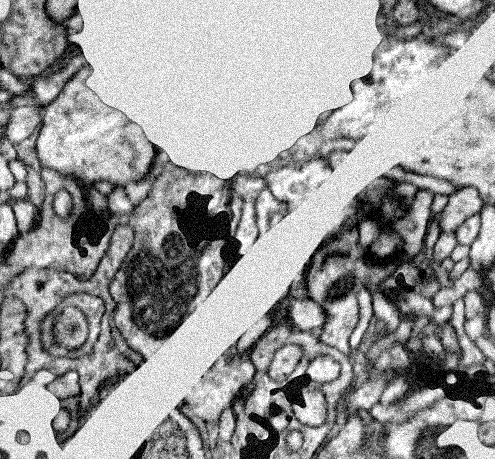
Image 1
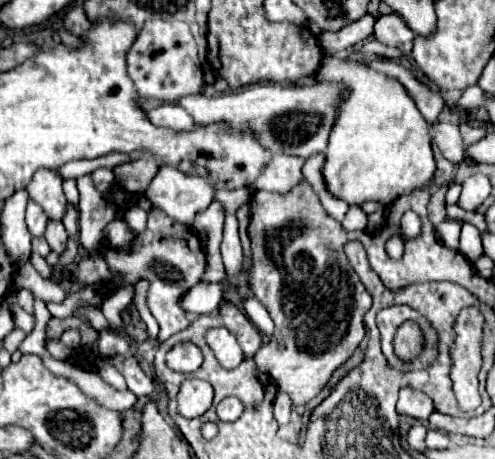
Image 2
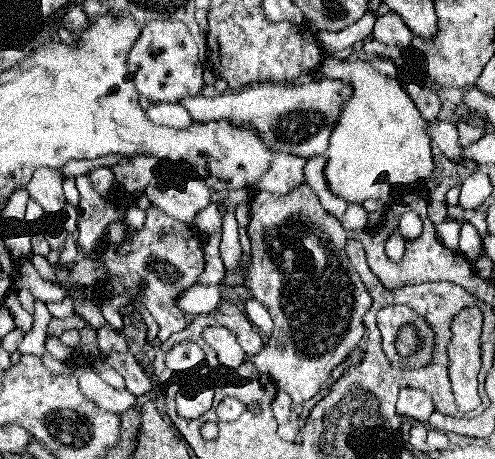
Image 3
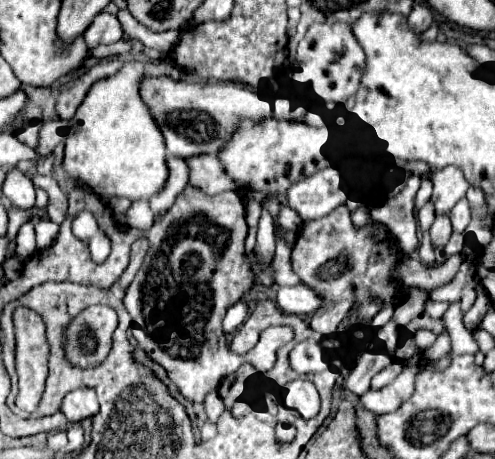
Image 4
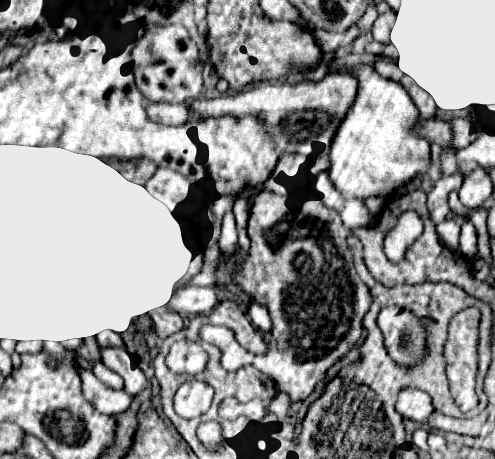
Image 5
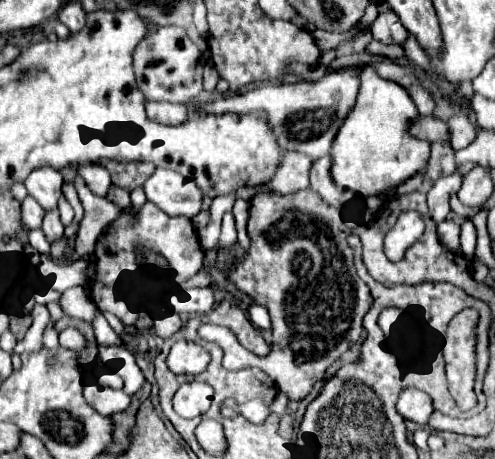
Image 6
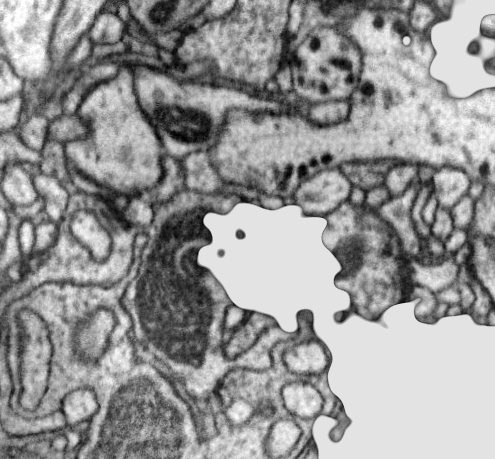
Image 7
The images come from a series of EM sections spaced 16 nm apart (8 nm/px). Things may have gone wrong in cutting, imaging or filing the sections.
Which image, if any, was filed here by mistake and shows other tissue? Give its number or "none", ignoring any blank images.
none

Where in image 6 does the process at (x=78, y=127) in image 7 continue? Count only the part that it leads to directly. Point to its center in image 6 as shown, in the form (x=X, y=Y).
(x=430, y=129)

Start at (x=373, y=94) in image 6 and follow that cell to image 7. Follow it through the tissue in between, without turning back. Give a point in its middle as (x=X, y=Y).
(x=123, y=152)

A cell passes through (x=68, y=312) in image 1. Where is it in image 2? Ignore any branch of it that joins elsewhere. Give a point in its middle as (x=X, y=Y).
(x=408, y=343)

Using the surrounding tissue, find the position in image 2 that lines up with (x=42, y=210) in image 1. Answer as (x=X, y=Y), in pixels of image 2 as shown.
(x=432, y=229)

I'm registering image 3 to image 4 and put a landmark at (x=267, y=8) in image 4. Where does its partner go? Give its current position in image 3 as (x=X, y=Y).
(x=227, y=8)

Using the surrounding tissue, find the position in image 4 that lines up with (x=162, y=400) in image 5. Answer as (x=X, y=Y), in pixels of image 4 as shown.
(x=332, y=400)

